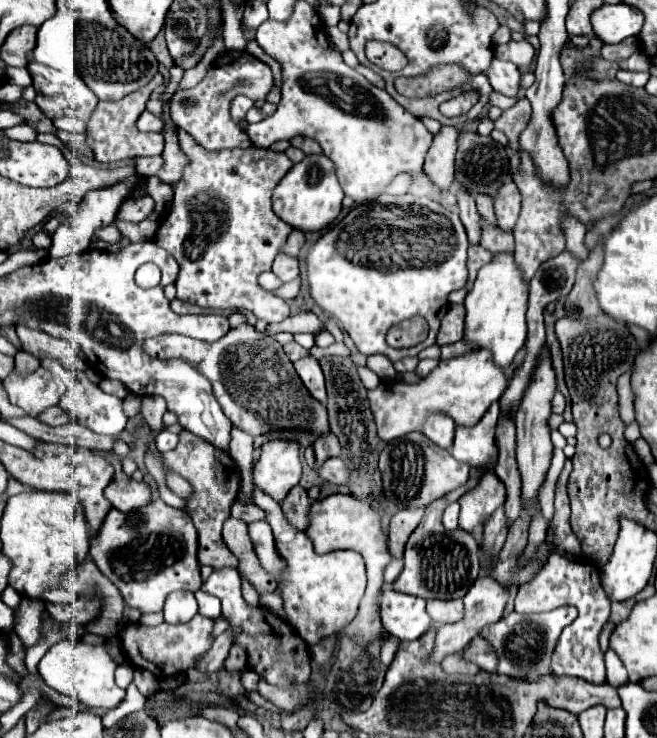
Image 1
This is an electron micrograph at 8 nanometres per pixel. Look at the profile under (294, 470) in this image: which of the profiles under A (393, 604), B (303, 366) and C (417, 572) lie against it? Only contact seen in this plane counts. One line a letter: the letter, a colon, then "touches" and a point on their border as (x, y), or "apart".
A: apart
B: apart
C: apart

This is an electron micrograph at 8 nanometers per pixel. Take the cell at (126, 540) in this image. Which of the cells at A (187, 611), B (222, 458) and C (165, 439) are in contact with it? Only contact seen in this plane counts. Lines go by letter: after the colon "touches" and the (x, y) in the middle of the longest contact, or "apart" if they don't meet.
A: touches (174, 591)
B: touches (196, 534)
C: apart

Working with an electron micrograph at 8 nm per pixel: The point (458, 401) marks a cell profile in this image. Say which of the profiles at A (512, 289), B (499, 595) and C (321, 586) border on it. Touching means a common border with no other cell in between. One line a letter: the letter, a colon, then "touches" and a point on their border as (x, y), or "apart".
A: touches (476, 349)
B: apart
C: apart

